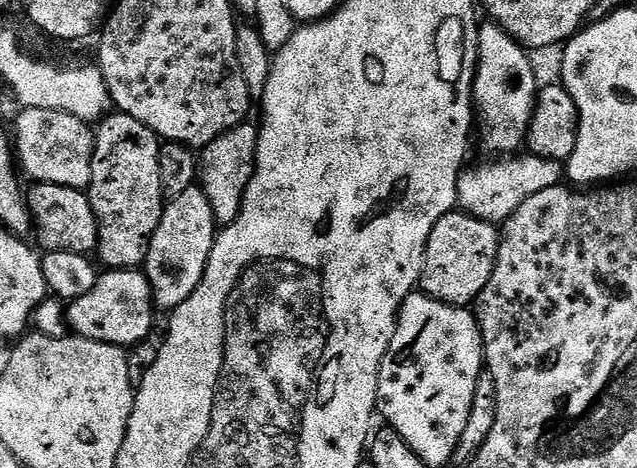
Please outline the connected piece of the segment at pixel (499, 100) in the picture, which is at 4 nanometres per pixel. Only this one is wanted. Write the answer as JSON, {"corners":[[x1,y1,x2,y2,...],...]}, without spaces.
{"corners":[[482,22,478,28,477,71,473,83,474,106,480,126,481,123,483,125,481,145,487,152,497,153,493,155,511,155,526,142,539,80,524,46,496,22,486,22]]}

